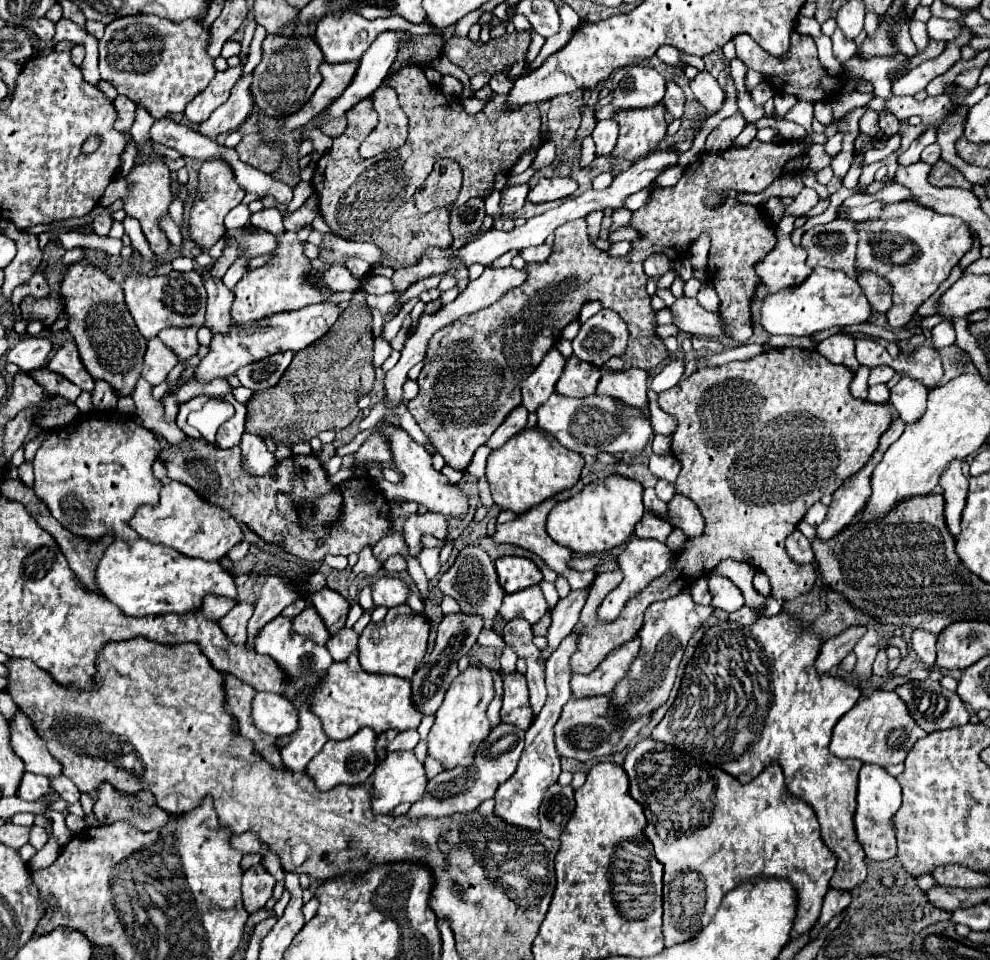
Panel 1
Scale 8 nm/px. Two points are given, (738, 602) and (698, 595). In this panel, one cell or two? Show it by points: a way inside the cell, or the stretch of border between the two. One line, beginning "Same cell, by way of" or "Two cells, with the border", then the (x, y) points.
Two cells, with the border (709, 574), (708, 587), (711, 593), (710, 607)

